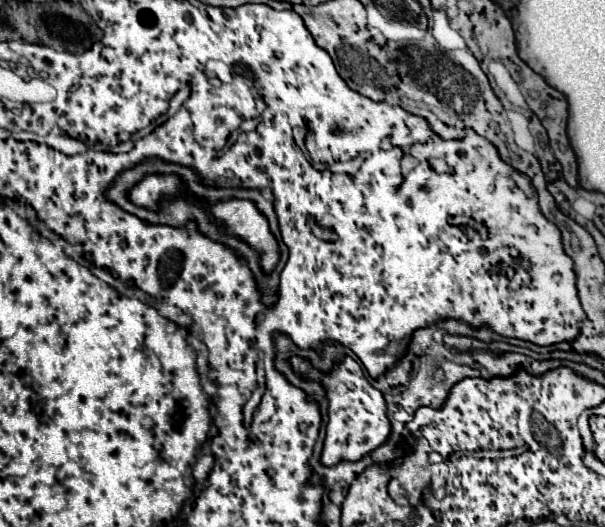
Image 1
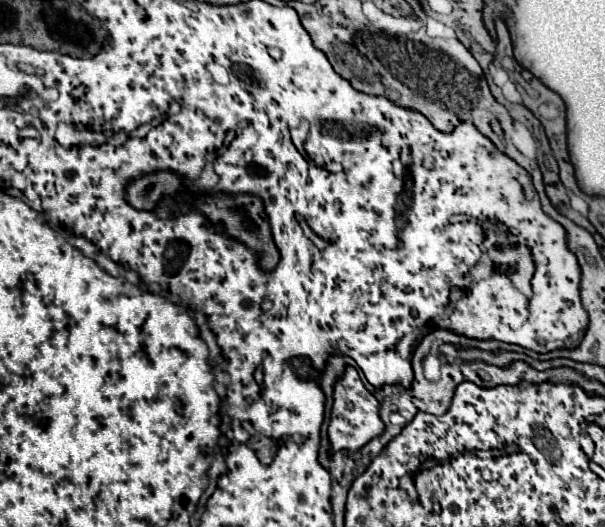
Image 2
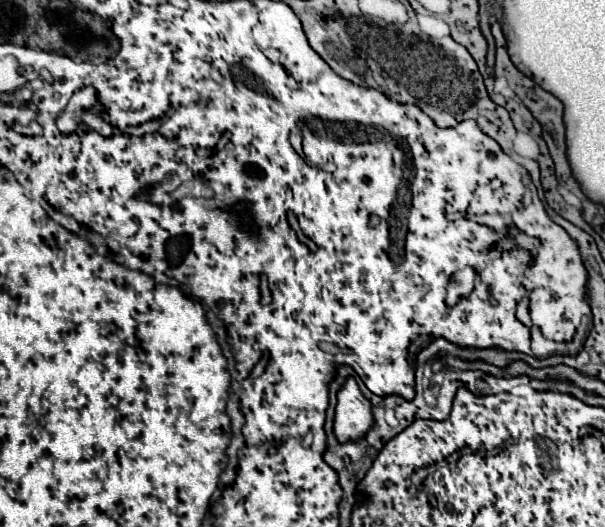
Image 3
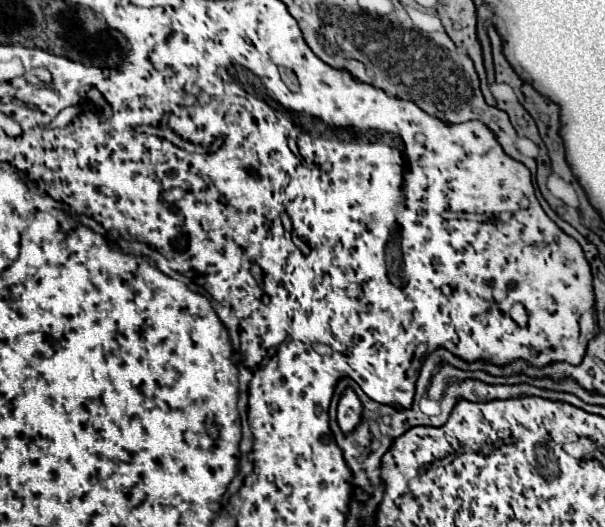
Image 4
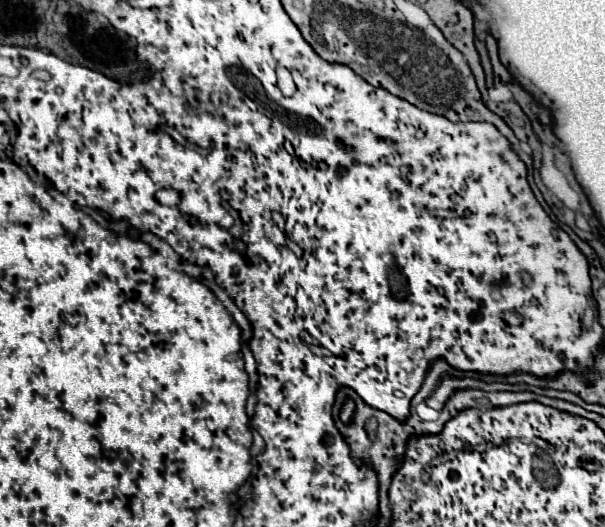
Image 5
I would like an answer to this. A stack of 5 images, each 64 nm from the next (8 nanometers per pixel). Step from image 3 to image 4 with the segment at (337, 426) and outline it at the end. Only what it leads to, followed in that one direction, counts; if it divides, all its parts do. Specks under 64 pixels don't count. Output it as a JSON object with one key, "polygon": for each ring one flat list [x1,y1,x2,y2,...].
{"polygon":[[352,388,346,389,337,407,337,422,340,430,352,432,352,428,360,424,360,412,362,412,362,402,358,400,356,392]]}

